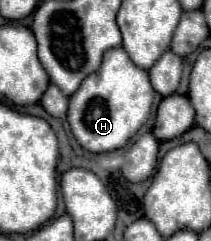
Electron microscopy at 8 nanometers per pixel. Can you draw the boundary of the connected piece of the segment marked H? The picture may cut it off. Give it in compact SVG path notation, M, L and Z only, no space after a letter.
M110 48L102 66L84 78L82 86L68 100L68 124L76 142L88 152L110 152L124 148L128 140L142 128L152 112L154 90L148 72L134 66L122 48Z

